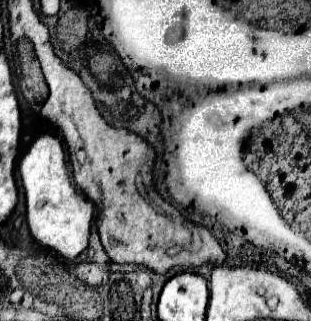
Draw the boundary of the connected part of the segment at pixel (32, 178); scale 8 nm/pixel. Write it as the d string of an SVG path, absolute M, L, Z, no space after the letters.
M52 132L40 134L20 162L20 176L26 194L26 218L32 236L68 260L74 260L88 246L94 204L82 196L70 182L66 168L66 150Z

